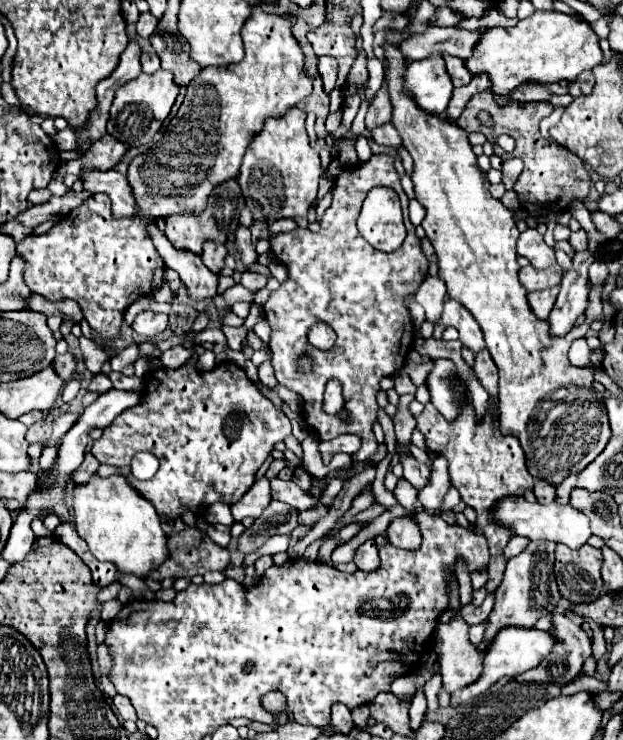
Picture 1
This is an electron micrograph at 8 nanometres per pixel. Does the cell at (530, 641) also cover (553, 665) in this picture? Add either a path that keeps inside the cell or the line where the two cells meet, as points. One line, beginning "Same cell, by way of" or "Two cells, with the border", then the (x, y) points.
Two cells, with the border (498, 682), (500, 678), (516, 677), (539, 666), (540, 662), (543, 662), (543, 659), (551, 653), (555, 642), (554, 635), (549, 632)

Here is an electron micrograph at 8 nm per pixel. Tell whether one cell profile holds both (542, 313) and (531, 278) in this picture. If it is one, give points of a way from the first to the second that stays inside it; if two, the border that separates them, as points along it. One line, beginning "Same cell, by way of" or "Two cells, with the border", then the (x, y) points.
Two cells, with the border (527, 293), (538, 290), (547, 290), (548, 288), (553, 287), (559, 287)

